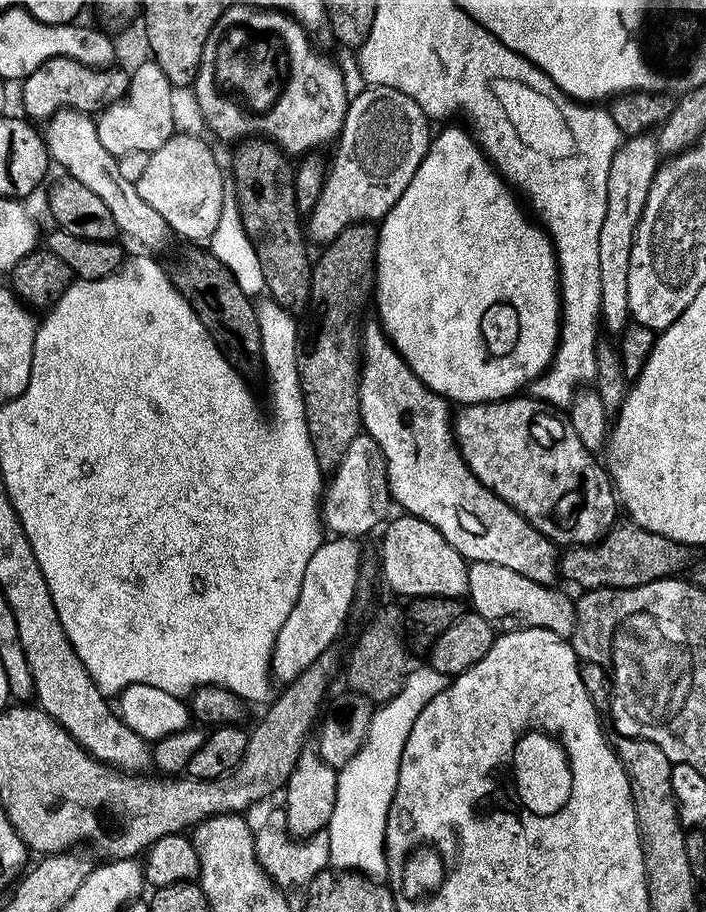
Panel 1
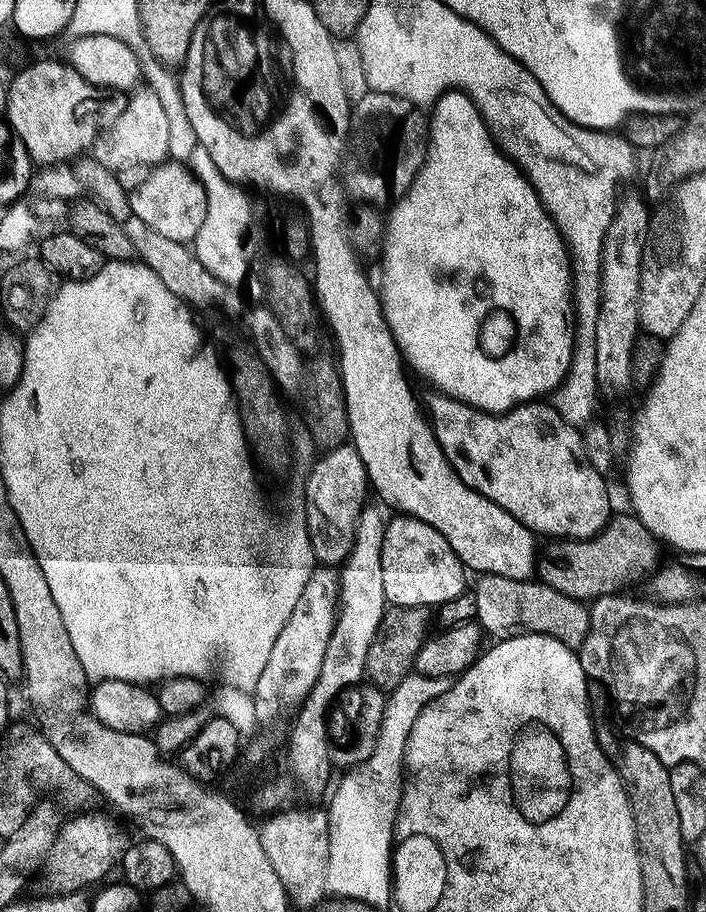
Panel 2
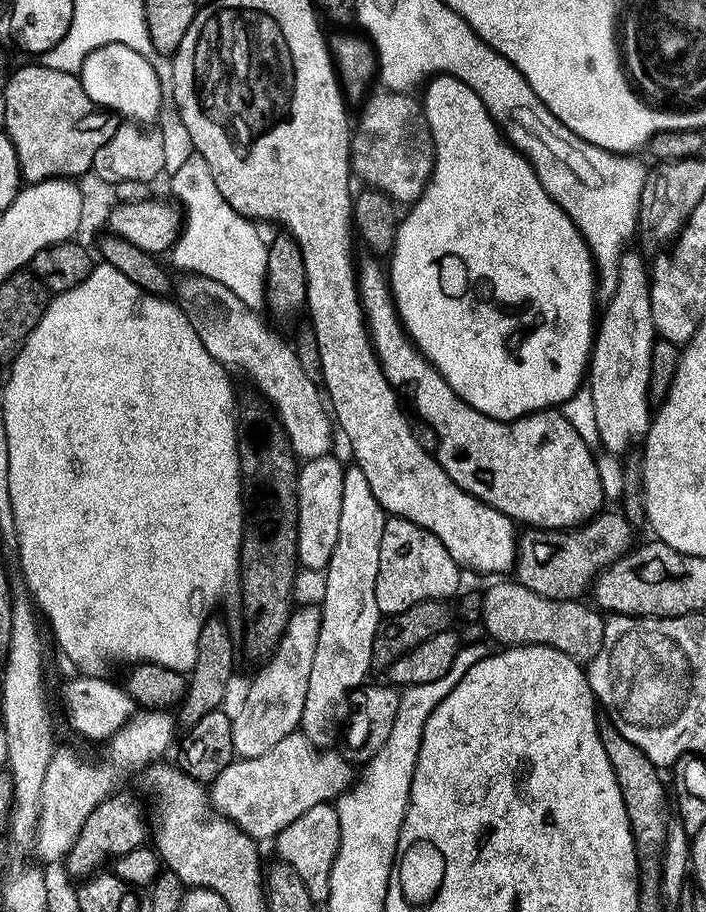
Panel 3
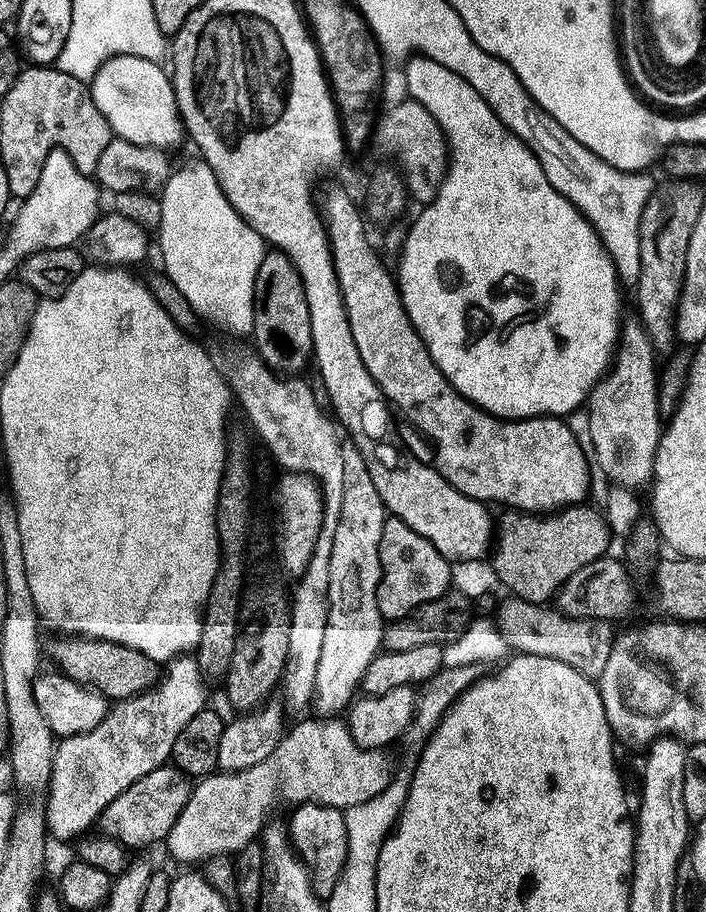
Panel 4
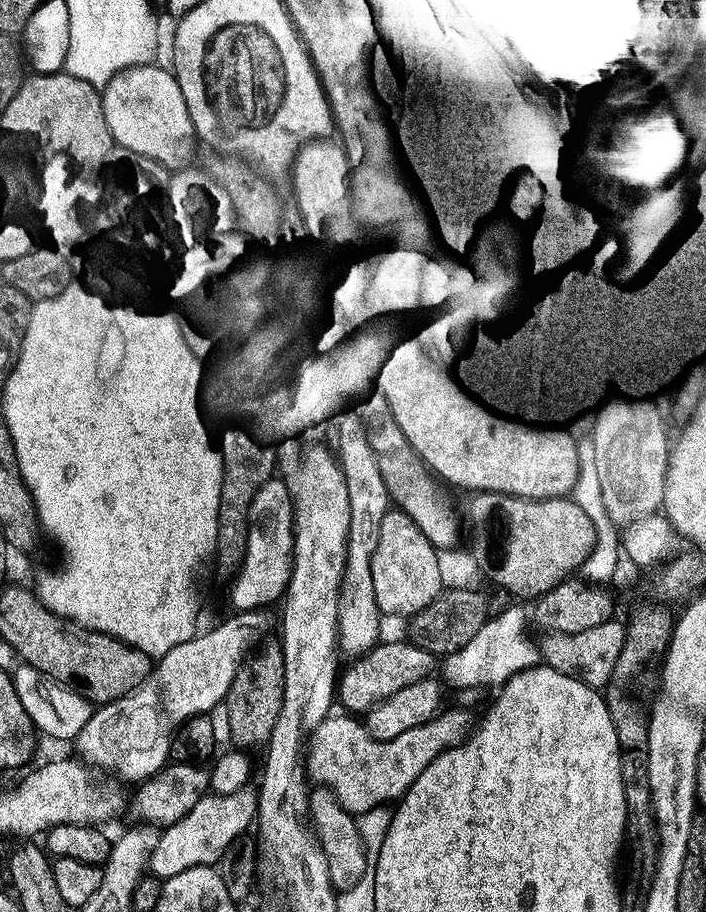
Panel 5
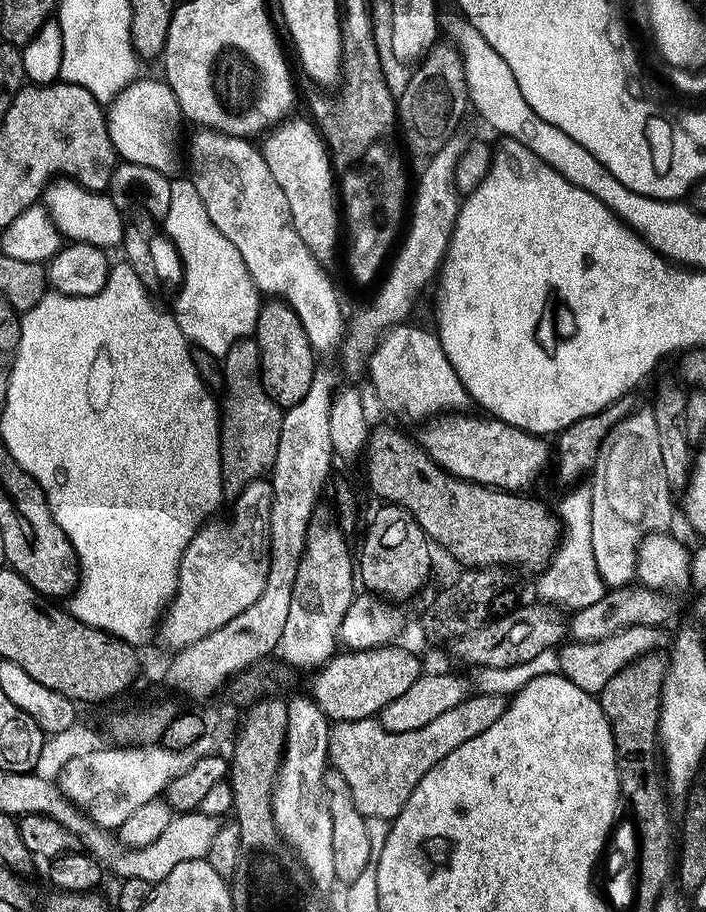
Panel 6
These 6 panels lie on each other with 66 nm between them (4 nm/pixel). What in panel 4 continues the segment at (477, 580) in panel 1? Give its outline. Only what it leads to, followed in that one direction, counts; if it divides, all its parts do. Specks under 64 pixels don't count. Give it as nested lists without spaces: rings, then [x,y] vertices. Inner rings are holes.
[[[515,598],[499,605],[494,621],[502,638],[513,653],[526,656],[556,658],[566,662],[578,674],[589,678],[600,677],[609,669],[611,648],[614,643],[613,625],[607,620],[574,618],[548,604],[535,604]]]

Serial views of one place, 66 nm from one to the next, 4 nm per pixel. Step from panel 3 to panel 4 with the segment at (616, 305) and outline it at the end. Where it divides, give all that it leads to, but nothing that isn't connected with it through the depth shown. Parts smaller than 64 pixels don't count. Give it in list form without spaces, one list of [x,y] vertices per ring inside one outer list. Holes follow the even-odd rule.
[[[627,319],[621,325],[611,368],[592,388],[586,401],[598,464],[609,481],[626,487],[645,487],[653,474],[654,454],[662,431],[662,417],[657,407],[656,359],[656,351],[641,322]]]

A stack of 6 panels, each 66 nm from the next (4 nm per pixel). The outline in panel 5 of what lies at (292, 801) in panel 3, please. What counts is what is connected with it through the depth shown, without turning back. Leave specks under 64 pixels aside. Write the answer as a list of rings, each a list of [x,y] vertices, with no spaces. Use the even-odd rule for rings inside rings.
[[[448,708],[432,717],[422,726],[414,726],[414,730],[406,730],[406,734],[398,734],[398,738],[379,740],[374,738],[363,723],[360,724],[352,714],[329,714],[321,724],[313,730],[306,741],[306,772],[319,787],[328,789],[338,798],[338,802],[347,812],[359,814],[375,808],[383,808],[399,801],[410,790],[410,786],[434,762],[438,754],[447,748],[453,748],[469,735],[474,724],[474,716],[464,708]],[[248,786],[225,796],[203,796],[198,806],[186,814],[186,818],[168,825],[160,832],[160,841],[148,863],[151,875],[167,878],[182,874],[182,870],[190,870],[194,866],[219,865],[232,844],[253,827],[257,799],[257,793]]]

